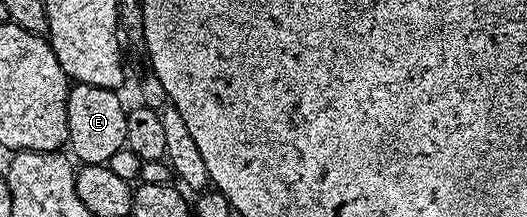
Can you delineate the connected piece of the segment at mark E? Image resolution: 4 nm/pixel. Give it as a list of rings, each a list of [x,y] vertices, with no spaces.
[[[74,84],[69,91],[67,99],[67,123],[69,124],[68,148],[73,148],[72,156],[78,162],[86,165],[103,165],[109,162],[111,155],[115,155],[115,151],[125,148],[125,140],[127,139],[127,105],[121,102],[120,92],[112,89],[104,89],[103,87],[95,87],[94,85]]]

